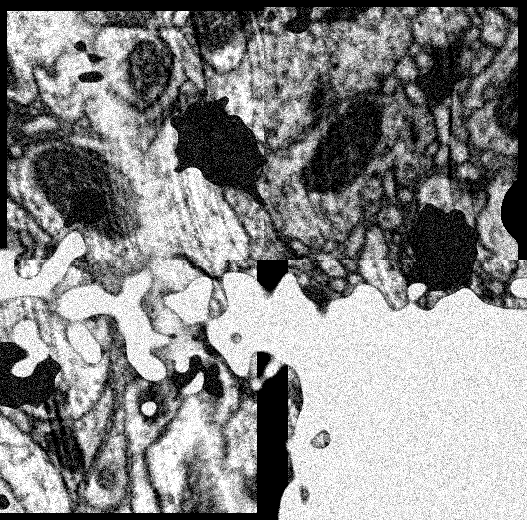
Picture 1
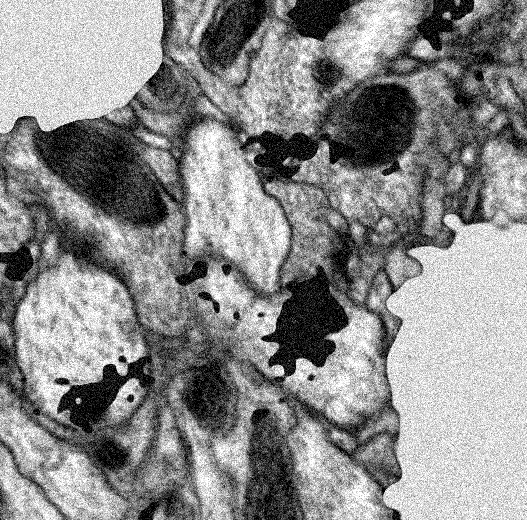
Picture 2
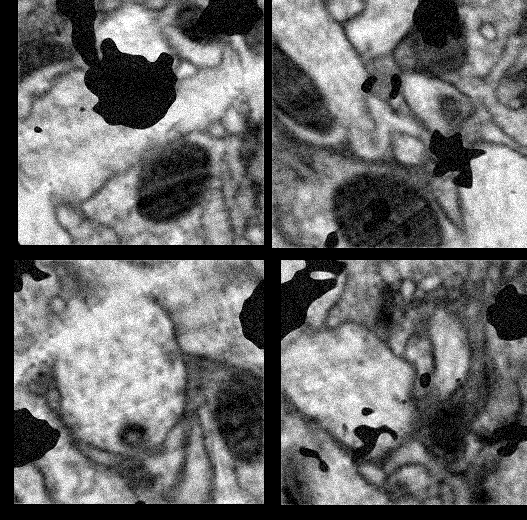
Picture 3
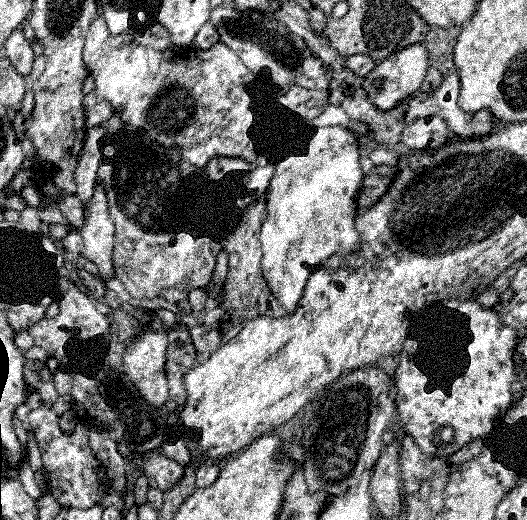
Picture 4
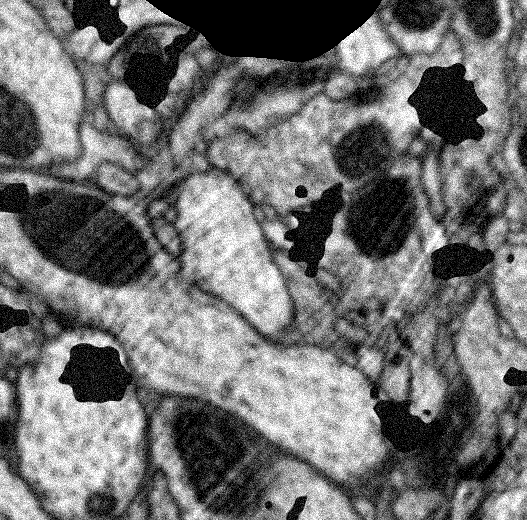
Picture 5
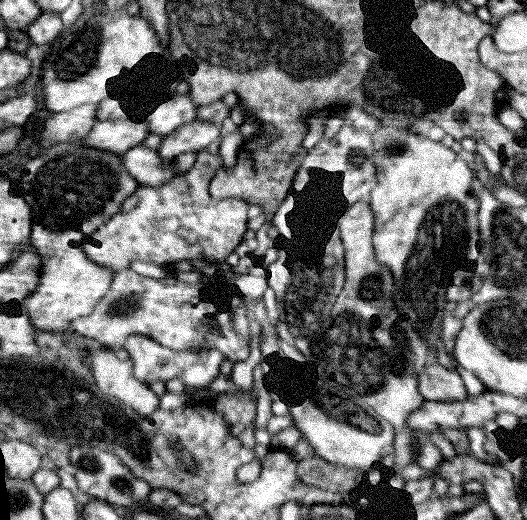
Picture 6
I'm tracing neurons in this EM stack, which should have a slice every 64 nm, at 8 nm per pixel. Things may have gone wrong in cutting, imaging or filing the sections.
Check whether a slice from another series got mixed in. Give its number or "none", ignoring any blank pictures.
6

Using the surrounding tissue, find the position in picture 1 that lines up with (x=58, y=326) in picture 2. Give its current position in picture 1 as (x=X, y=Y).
(x=25, y=311)

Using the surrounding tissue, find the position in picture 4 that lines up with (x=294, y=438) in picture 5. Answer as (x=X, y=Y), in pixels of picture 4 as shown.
(x=272, y=413)

